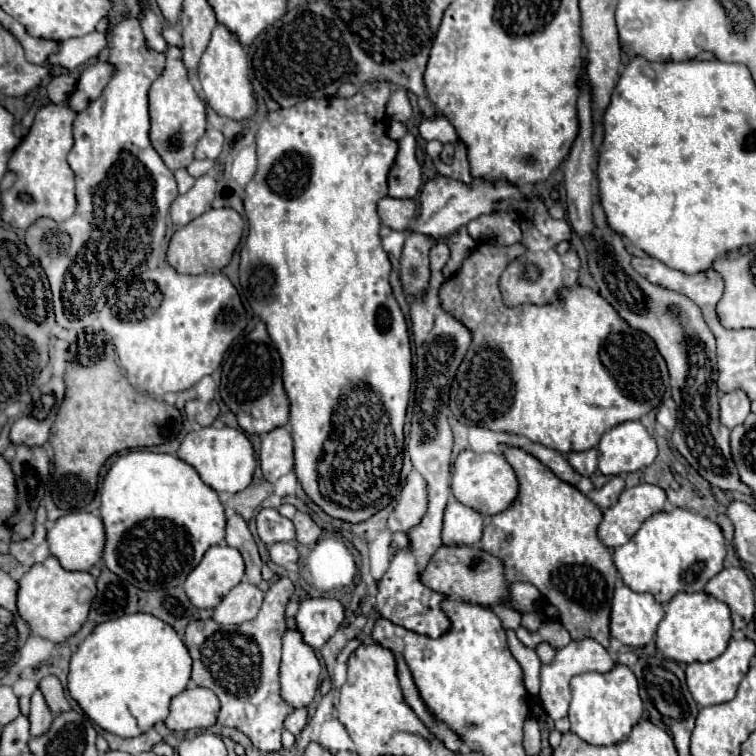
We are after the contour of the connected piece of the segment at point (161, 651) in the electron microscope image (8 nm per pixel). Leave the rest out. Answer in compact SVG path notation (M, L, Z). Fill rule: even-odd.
M133 613L99 623L87 635L87 639L71 657L67 687L71 697L85 711L85 715L95 721L103 731L115 733L119 737L137 737L169 715L169 701L175 695L183 693L189 685L191 665L193 659L189 655L189 649L169 623L149 613Z

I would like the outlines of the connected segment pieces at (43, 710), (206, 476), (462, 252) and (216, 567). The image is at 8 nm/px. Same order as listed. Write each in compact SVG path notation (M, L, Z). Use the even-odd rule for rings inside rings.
M37 689L31 697L29 721L31 721L31 735L43 735L45 731L49 731L49 723L53 721L53 713L49 711L41 689Z
M213 425L197 427L183 439L177 451L177 457L193 465L195 471L201 475L201 479L217 493L219 491L229 491L229 493L243 491L251 483L255 467L257 467L251 441L247 439L243 431L233 429L233 427L213 427Z
M461 227L457 233L453 233L449 239L447 239L447 245L451 249L451 257L447 261L447 265L443 267L443 275L445 277L451 277L463 263L463 259L471 253L471 249L477 245L471 235L467 233L465 227Z
M225 543L213 545L201 563L187 575L185 593L199 609L217 607L221 599L245 577L241 551Z

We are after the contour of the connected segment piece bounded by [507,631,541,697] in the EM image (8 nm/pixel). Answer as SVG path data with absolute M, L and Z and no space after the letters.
M507 631L507 639L509 639L509 647L513 657L521 663L523 667L523 675L525 675L525 687L527 691L537 697L539 689L541 689L541 679L539 679L539 669L541 669L541 661L537 657L537 653L533 649L527 649L517 637L515 631Z

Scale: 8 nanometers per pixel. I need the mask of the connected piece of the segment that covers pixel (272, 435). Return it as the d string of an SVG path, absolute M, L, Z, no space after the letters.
M275 427L273 431L261 435L259 461L265 479L271 483L293 471L293 437L285 427Z

